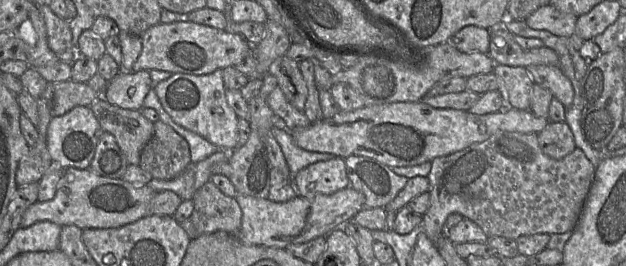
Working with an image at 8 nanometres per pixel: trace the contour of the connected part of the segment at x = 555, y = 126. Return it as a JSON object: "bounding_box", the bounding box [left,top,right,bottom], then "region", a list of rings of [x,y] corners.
{"bounding_box":[537,122,576,160],"region":[[[549,122],[537,136],[543,153],[556,160],[564,158],[576,148],[572,130],[566,122]]]}

